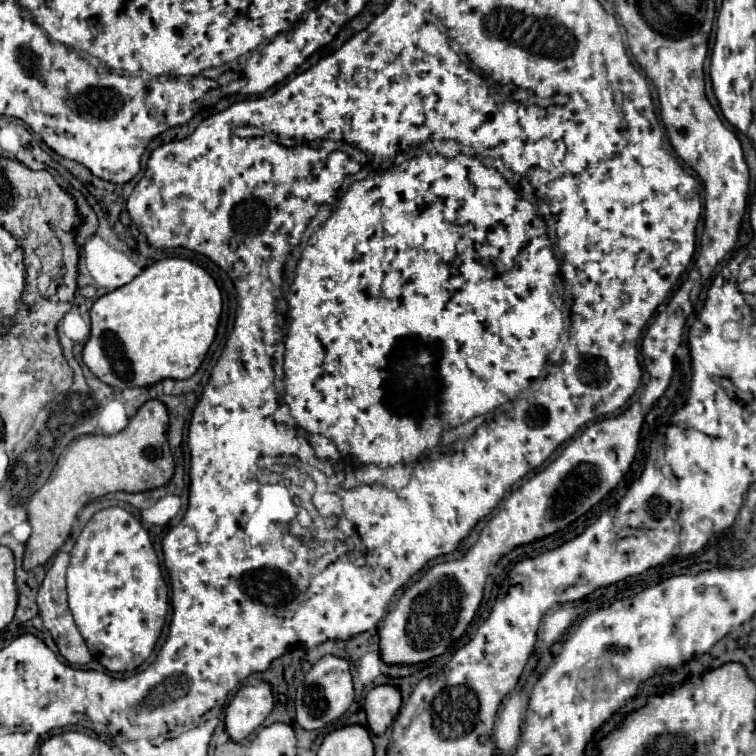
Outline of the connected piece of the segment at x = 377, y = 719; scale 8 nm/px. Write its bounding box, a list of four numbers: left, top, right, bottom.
[365,686,401,734]

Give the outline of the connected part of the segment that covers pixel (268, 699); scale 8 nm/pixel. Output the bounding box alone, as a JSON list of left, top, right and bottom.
[225,684,274,742]

